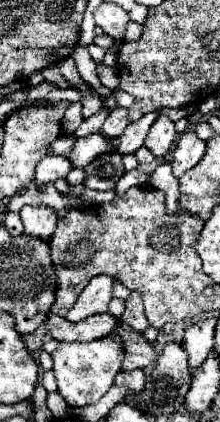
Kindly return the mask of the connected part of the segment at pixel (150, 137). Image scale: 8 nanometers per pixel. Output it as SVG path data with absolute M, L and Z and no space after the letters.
M159 116L145 138L145 148L149 148L153 156L163 158L167 152L171 152L171 148L175 146L175 140L177 140L177 132L173 122L167 116Z

